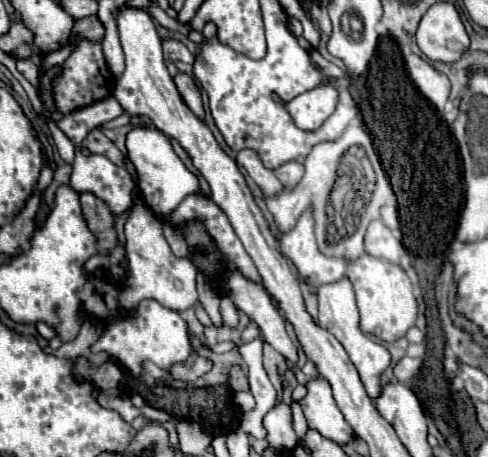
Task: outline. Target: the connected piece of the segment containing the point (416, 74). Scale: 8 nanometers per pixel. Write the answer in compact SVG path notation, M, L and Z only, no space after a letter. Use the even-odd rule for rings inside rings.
M408 55L406 59L406 65L408 65L408 71L410 71L410 77L414 81L414 85L420 89L420 93L438 109L442 111L446 101L448 101L448 95L450 95L450 81L444 73L436 71L434 67L430 67L426 61L422 61L420 57L416 55Z

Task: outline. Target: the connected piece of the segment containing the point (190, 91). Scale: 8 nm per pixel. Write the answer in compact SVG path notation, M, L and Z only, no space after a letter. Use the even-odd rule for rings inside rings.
M178 73L178 75L174 77L174 83L176 83L176 87L178 87L178 91L180 91L182 99L184 99L184 103L190 107L190 111L192 111L198 119L204 121L206 113L204 113L204 105L202 105L200 91L198 91L196 85L194 85L194 79L192 79L190 75Z

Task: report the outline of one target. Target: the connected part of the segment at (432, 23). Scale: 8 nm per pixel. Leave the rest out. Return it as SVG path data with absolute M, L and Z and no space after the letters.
M440 1L426 11L418 25L416 41L428 59L444 63L460 59L462 53L470 47L460 13L448 1Z

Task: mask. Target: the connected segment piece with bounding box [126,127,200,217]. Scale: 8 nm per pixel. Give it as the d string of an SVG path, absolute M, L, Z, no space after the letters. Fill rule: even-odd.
M136 127L128 133L126 139L126 149L130 161L138 169L140 177L140 193L144 197L144 203L160 217L168 217L190 193L196 193L200 183L196 175L184 165L184 161L174 153L170 141L160 133L158 129L148 129L148 127Z

